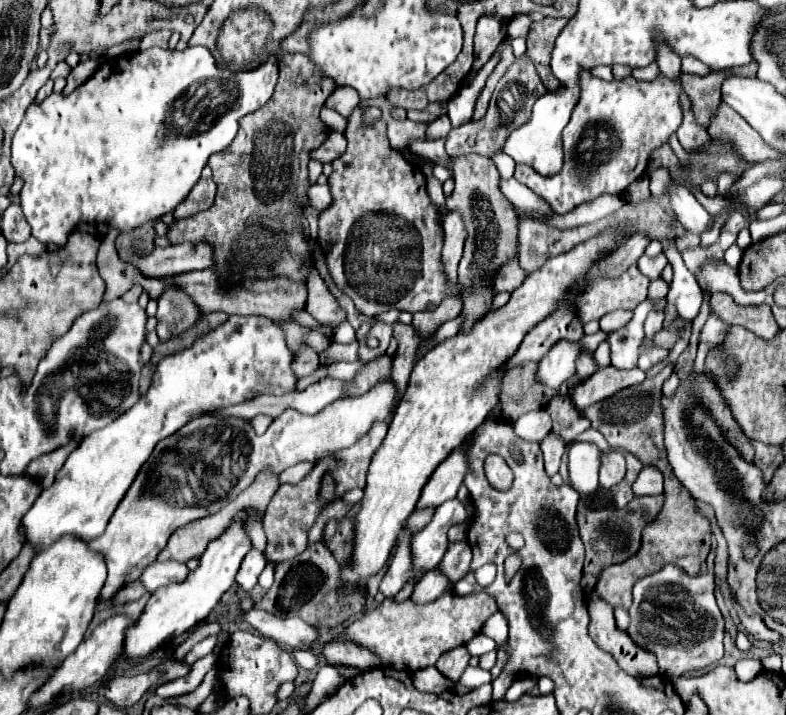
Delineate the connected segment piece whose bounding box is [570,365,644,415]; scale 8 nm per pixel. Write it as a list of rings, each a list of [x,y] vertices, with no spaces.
[[[610,365],[610,367],[600,369],[592,377],[588,377],[586,381],[578,383],[574,387],[574,395],[570,395],[570,401],[576,409],[576,413],[584,415],[584,409],[590,407],[592,403],[602,401],[602,399],[614,395],[616,391],[638,385],[642,381],[644,381],[642,369],[634,367],[634,369],[628,369],[628,371],[620,371],[620,369],[614,369]]]

